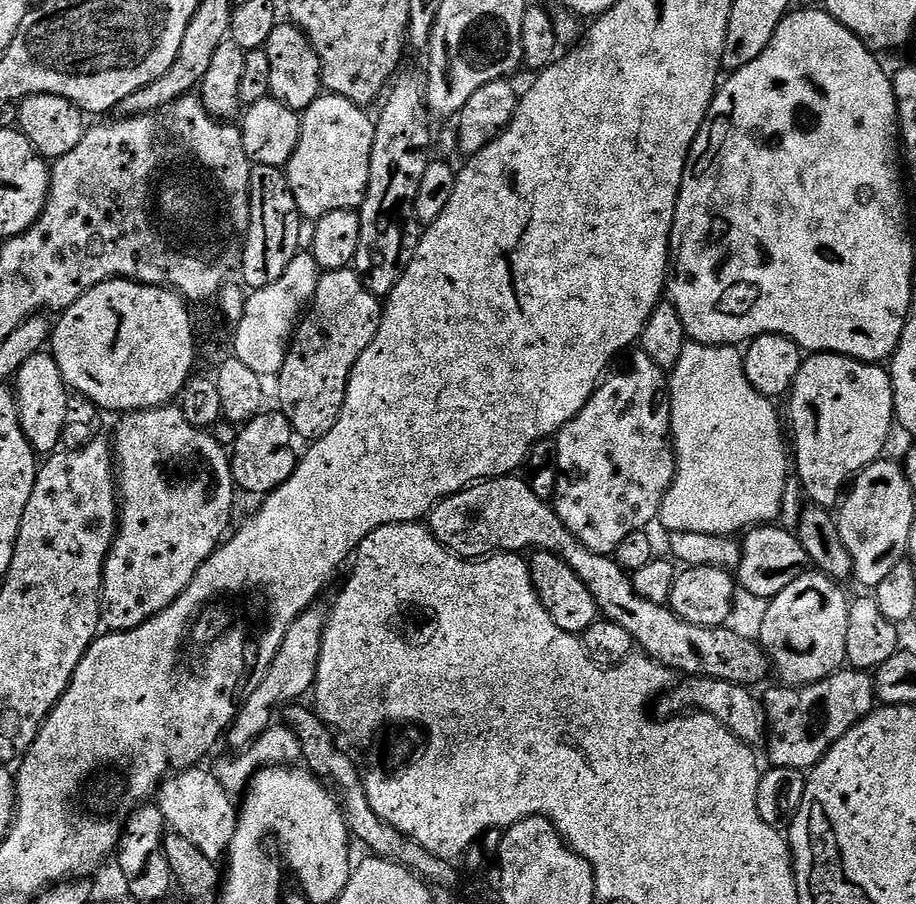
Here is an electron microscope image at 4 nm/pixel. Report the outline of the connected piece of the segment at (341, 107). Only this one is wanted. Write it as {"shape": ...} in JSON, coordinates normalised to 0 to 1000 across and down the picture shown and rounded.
{"shape":[[[350,104],[328,128],[325,162],[312,183],[314,205],[329,240],[347,244],[365,232],[392,231],[404,201],[404,170],[410,139],[392,115]]]}

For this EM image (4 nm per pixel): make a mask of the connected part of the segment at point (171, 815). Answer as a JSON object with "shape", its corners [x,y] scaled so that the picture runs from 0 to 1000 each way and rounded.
{"shape":[[[215,847],[202,854],[193,854],[175,868],[168,885],[174,889],[180,913],[187,919],[212,931],[212,936],[216,936],[225,949],[240,954],[248,948],[249,936],[258,917],[260,894],[233,853]]]}

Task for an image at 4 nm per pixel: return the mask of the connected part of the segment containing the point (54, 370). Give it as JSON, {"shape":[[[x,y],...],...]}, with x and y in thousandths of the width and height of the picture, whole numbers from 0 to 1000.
{"shape":[[[51,388],[37,392],[19,409],[15,417],[15,437],[22,455],[22,470],[40,502],[56,502],[67,494],[74,459],[75,430],[63,409],[63,400]]]}

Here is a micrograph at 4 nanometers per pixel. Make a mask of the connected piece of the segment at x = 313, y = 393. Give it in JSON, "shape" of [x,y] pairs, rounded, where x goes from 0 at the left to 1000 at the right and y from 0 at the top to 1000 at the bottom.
{"shape":[[[383,295],[354,301],[348,306],[345,325],[322,364],[321,383],[316,384],[303,415],[303,451],[319,469],[320,479],[326,486],[329,482],[333,489],[349,487],[365,467],[369,467],[382,414],[391,400],[394,386],[404,383],[413,369],[416,348],[416,333],[407,323],[400,321],[393,304]]]}

